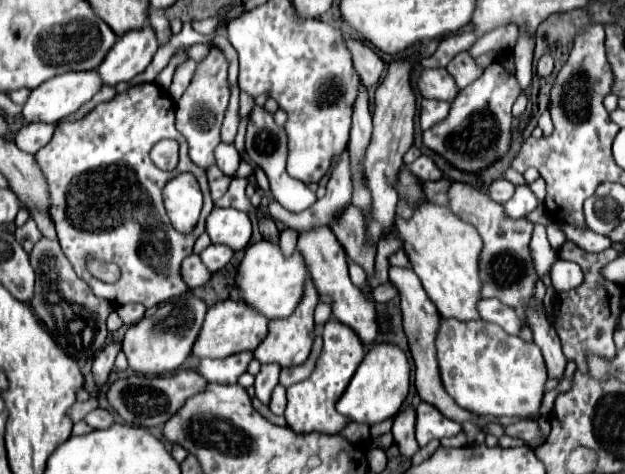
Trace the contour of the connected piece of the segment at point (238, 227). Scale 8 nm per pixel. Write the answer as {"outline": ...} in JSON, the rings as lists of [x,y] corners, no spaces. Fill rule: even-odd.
{"outline":[[[213,208],[207,218],[207,234],[213,244],[243,250],[251,238],[251,220],[247,212],[235,208]]]}

